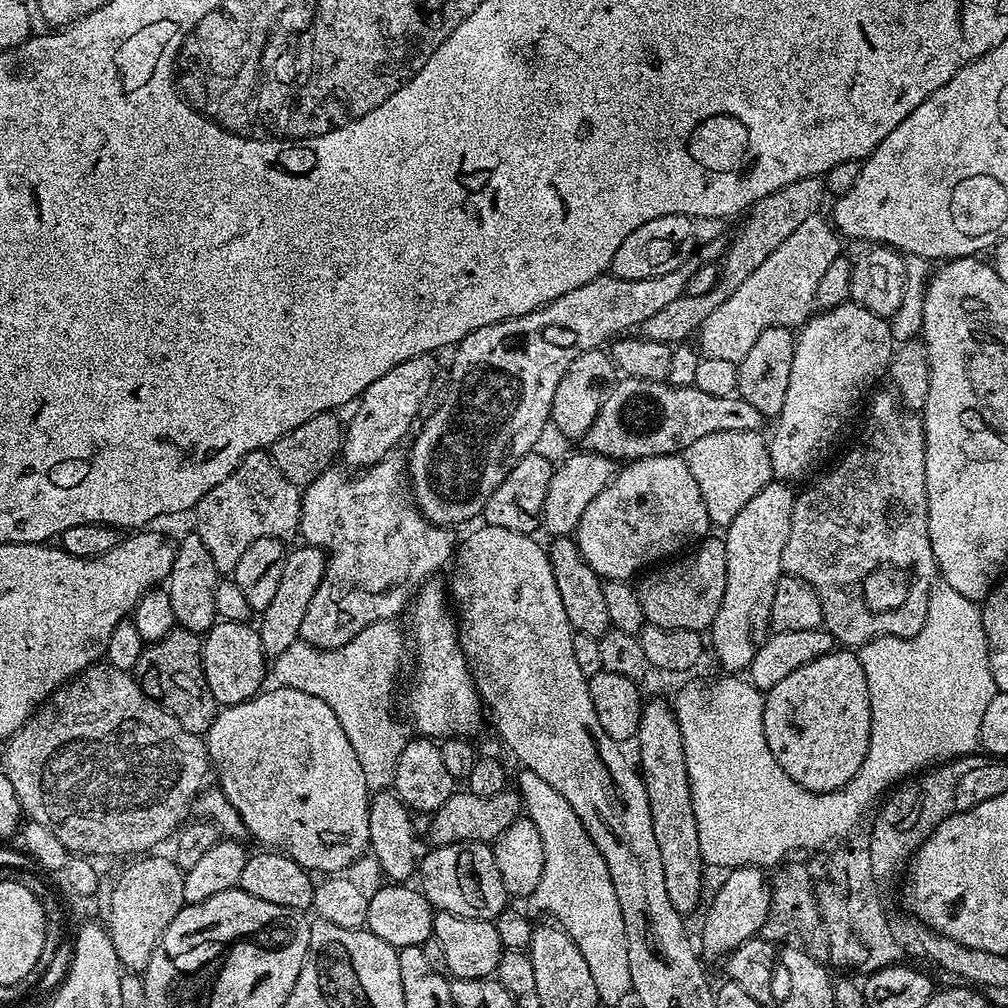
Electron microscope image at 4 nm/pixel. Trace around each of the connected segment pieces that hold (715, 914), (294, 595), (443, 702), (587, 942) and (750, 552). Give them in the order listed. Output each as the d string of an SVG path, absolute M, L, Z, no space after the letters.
M760 866L746 868L733 868L728 876L720 884L720 889L712 896L708 904L708 913L704 916L704 925L700 928L700 940L698 936L698 948L705 957L727 957L738 946L753 939L756 932L768 923L768 914L771 910L773 889L764 877L765 869Z
M319 546L312 548L296 548L287 553L282 566L282 578L278 582L278 591L274 594L270 606L259 613L258 631L265 657L274 658L282 654L282 650L290 650L300 640L302 617L306 615L306 606L310 606L310 598L314 598L314 590L318 590L318 582L322 582L326 553Z
M438 579L425 580L406 608L406 632L411 647L416 647L416 673L404 696L404 712L412 719L411 731L437 742L449 736L475 737L480 728L480 712L482 716L482 701L460 645L458 620L450 607L445 581L443 584Z
M520 768L517 773L514 776L515 787L526 809L526 816L538 828L545 848L545 868L537 889L526 900L527 911L545 912L548 915L545 917L551 918L566 934L570 934L574 946L582 950L582 958L586 958L590 966L601 1005L620 1004L632 992L630 958L626 946L626 926L606 862L602 854L598 854L598 846L594 846L586 834L570 802L566 802L566 798L562 798L550 782L542 782L542 778L528 768Z
M784 482L766 485L742 510L738 518L726 525L722 539L726 546L726 590L722 606L710 629L710 648L716 651L716 660L728 674L748 670L759 647L766 642L772 627L774 586L782 574L782 550L790 538L790 518L794 492Z

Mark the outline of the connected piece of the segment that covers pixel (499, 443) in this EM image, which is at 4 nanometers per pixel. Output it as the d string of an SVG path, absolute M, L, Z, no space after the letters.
M690 258L682 266L670 270L670 274L645 280L623 280L611 274L601 274L551 300L543 308L499 320L497 324L474 330L471 336L463 336L453 351L456 353L452 356L452 369L448 372L448 393L428 417L423 417L425 420L424 425L423 420L419 425L420 433L418 428L411 437L406 480L408 476L410 496L420 513L432 524L445 526L457 526L475 516L477 519L483 513L486 498L498 490L502 478L506 478L512 467L539 445L536 443L544 427L550 424L554 390L558 390L558 382L572 359L580 352L599 349L603 340L611 341L627 333L624 332L627 328L635 329L646 322L646 318L658 314L658 310L670 306L670 302L685 295L688 283L701 265L700 260Z

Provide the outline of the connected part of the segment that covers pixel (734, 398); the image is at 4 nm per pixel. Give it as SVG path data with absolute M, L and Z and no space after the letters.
M624 376L614 384L603 393L598 414L582 437L587 451L606 456L613 462L671 456L689 448L706 434L730 430L754 432L766 420L738 394L715 396L695 386L678 388L664 380L643 380L637 376Z

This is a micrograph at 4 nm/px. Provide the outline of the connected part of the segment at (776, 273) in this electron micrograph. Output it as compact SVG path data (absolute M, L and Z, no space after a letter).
M813 214L804 219L797 230L736 287L734 294L730 294L730 298L726 298L726 302L722 302L722 306L706 318L698 337L707 355L739 362L750 354L750 346L758 342L758 334L762 334L762 330L792 330L813 315L818 282L822 282L826 266L830 266L830 262L834 262L834 258L842 252L839 233L825 217L822 219L819 216Z

